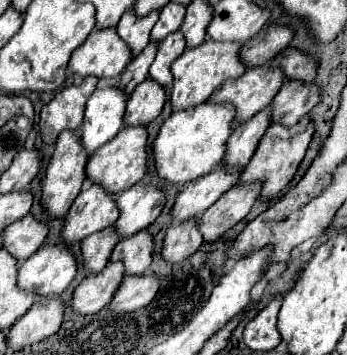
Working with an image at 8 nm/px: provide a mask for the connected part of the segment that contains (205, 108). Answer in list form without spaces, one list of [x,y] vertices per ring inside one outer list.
[[[203,102],[181,112],[173,112],[161,126],[159,136],[155,140],[155,162],[159,176],[173,184],[179,184],[191,182],[193,178],[205,176],[209,170],[217,168],[225,156],[225,146],[233,132],[233,124],[235,108],[229,102]]]

